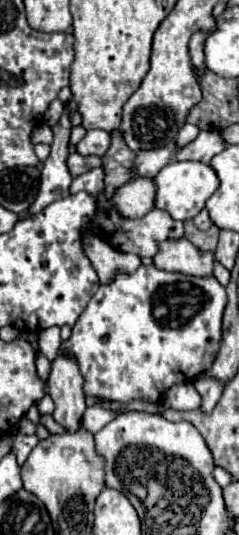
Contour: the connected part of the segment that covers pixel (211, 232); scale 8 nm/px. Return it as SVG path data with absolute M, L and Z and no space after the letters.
M186 220L184 222L184 228L186 228L186 238L200 250L208 250L208 252L214 252L216 250L216 244L218 244L218 226L212 226L208 230L198 230L194 226L192 220Z

